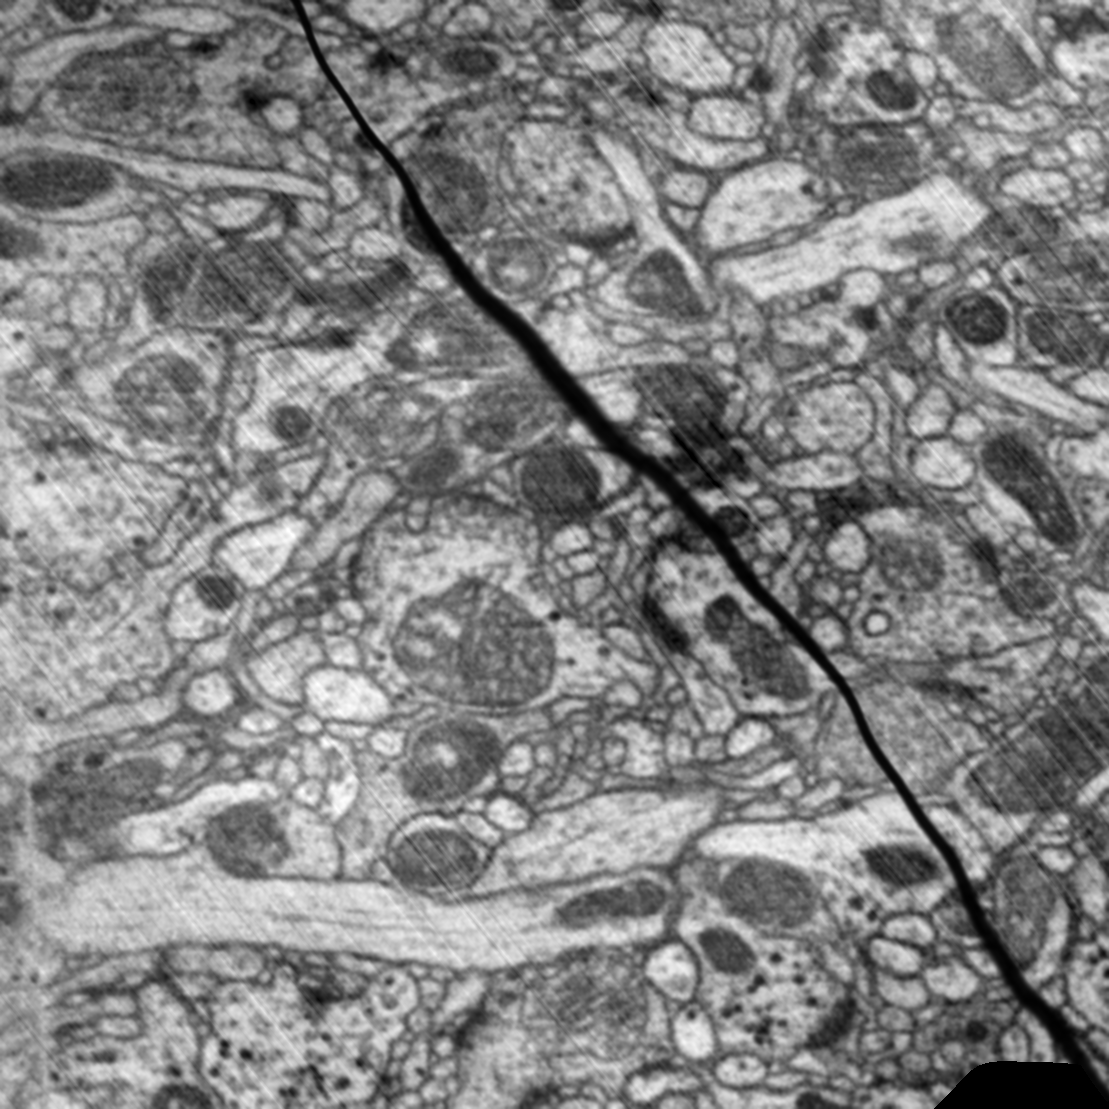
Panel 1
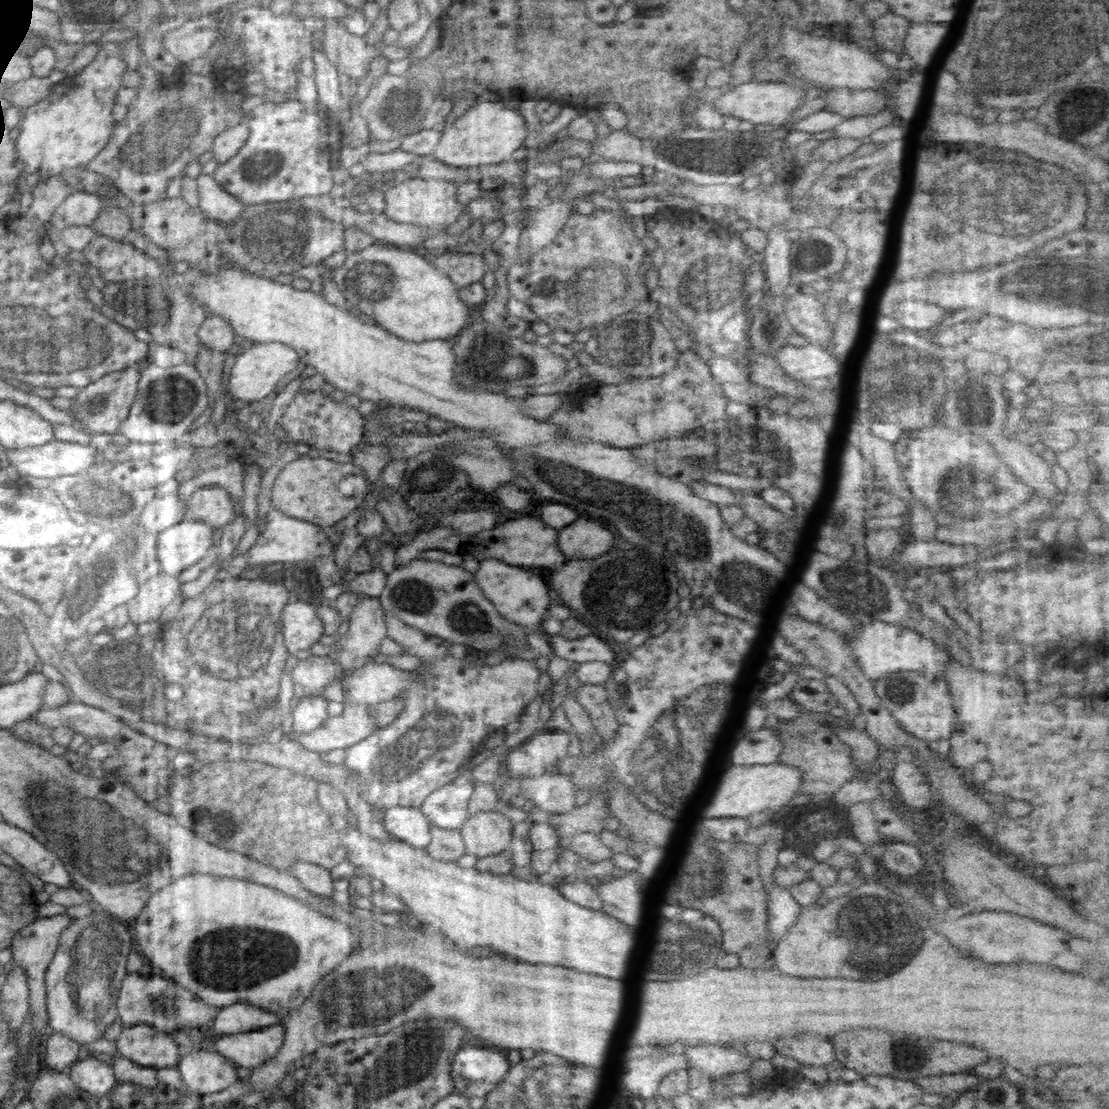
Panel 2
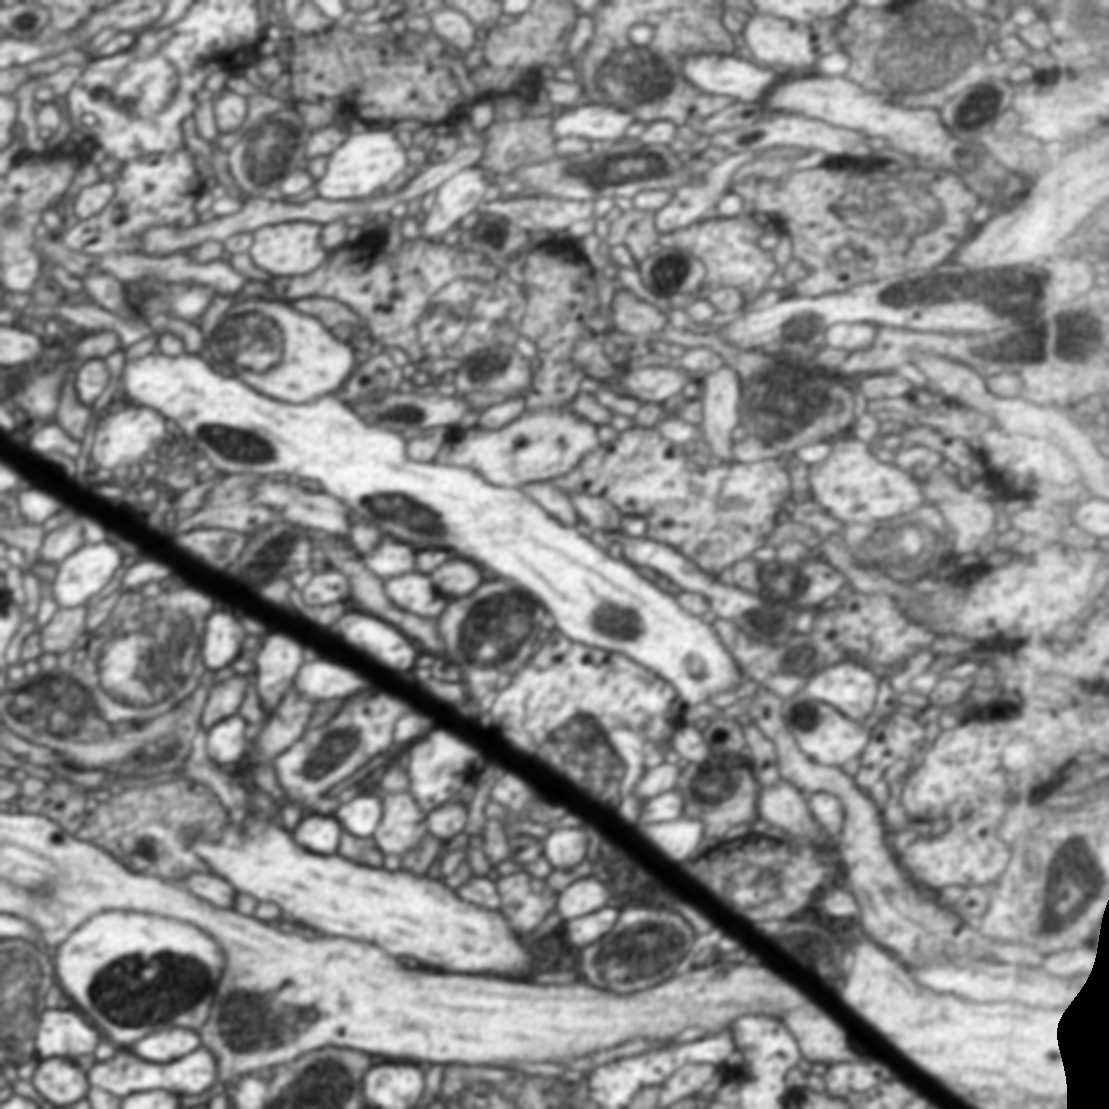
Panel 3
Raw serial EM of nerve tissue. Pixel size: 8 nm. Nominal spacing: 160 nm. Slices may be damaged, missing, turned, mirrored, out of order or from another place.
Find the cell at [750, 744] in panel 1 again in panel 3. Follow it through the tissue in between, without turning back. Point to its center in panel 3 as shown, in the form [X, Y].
[319, 834]

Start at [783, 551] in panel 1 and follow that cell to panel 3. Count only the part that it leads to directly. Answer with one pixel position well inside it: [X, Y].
[278, 655]

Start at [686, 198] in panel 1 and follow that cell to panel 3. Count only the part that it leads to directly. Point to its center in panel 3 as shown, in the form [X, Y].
[327, 313]

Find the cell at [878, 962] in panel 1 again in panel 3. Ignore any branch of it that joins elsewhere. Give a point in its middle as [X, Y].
[194, 1074]

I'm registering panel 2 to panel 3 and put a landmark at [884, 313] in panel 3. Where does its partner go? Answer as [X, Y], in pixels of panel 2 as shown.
[979, 301]

